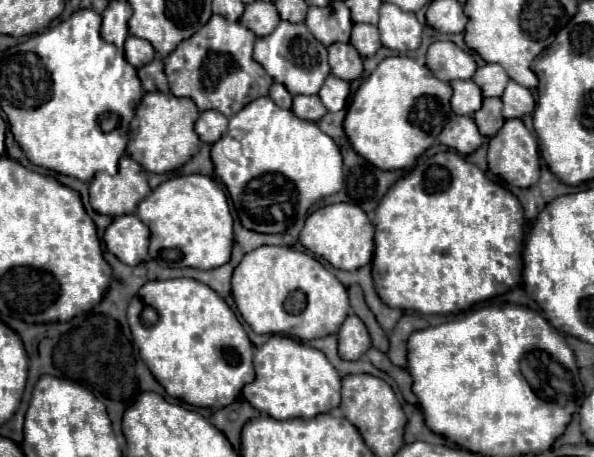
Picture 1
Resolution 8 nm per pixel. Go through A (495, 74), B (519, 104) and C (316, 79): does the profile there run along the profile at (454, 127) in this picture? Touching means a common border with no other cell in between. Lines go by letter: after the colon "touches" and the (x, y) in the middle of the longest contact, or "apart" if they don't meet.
A: apart
B: apart
C: apart

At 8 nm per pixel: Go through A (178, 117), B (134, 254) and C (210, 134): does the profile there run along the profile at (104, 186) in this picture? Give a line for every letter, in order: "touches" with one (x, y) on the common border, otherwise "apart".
A: touches (138, 163)
B: touches (124, 214)
C: apart

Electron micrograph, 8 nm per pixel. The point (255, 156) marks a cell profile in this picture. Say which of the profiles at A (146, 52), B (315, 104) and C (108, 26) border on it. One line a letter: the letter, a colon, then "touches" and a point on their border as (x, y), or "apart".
A: apart
B: touches (302, 118)
C: apart

